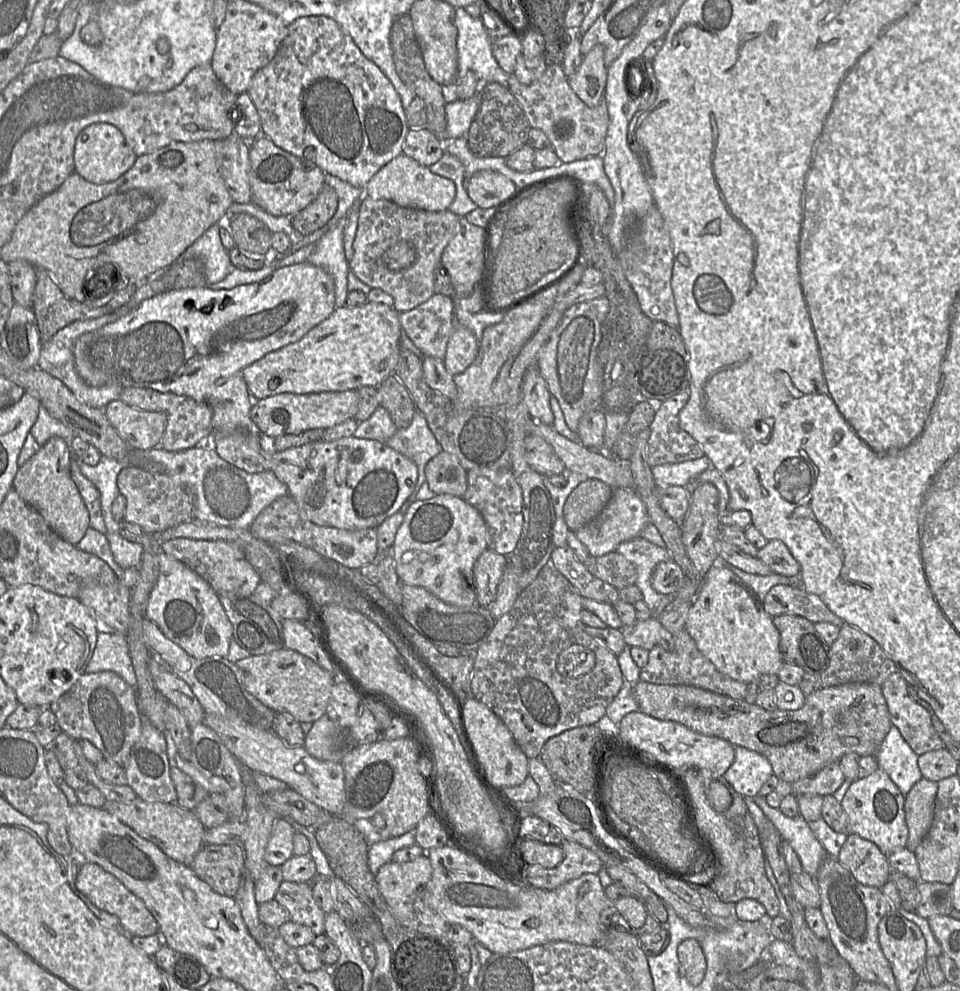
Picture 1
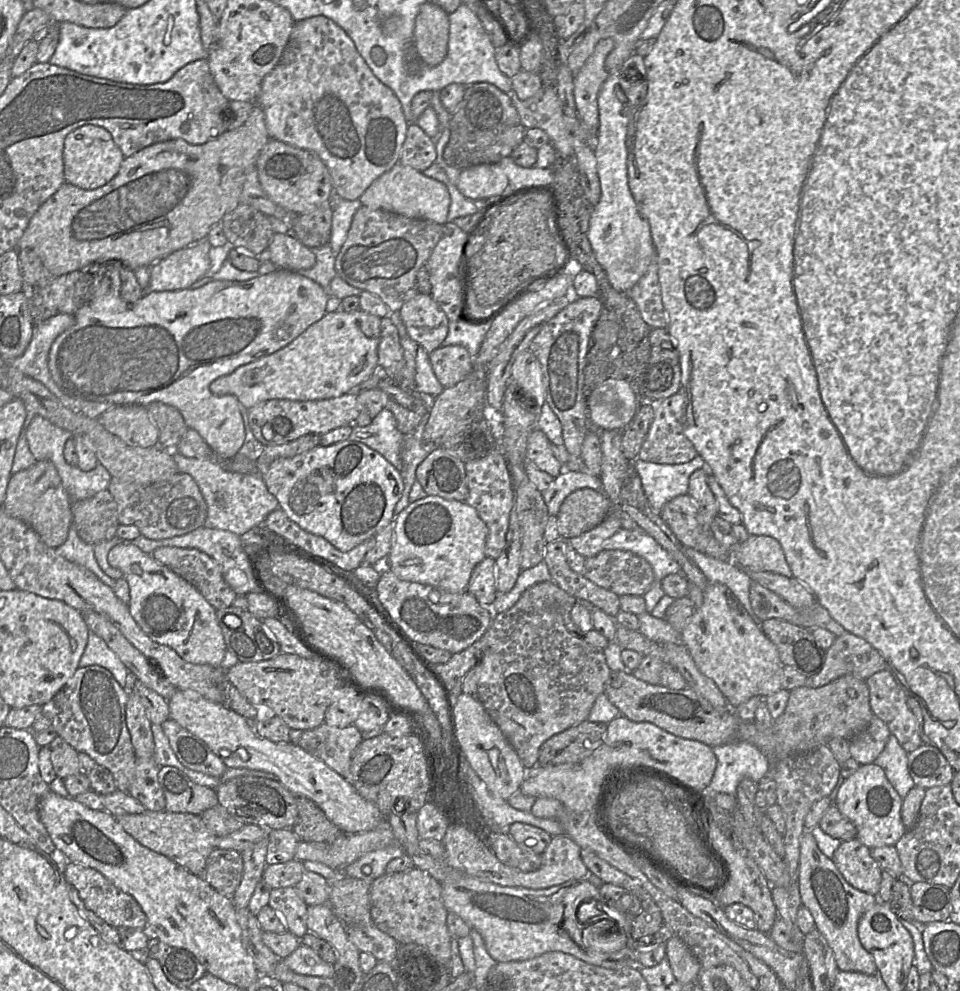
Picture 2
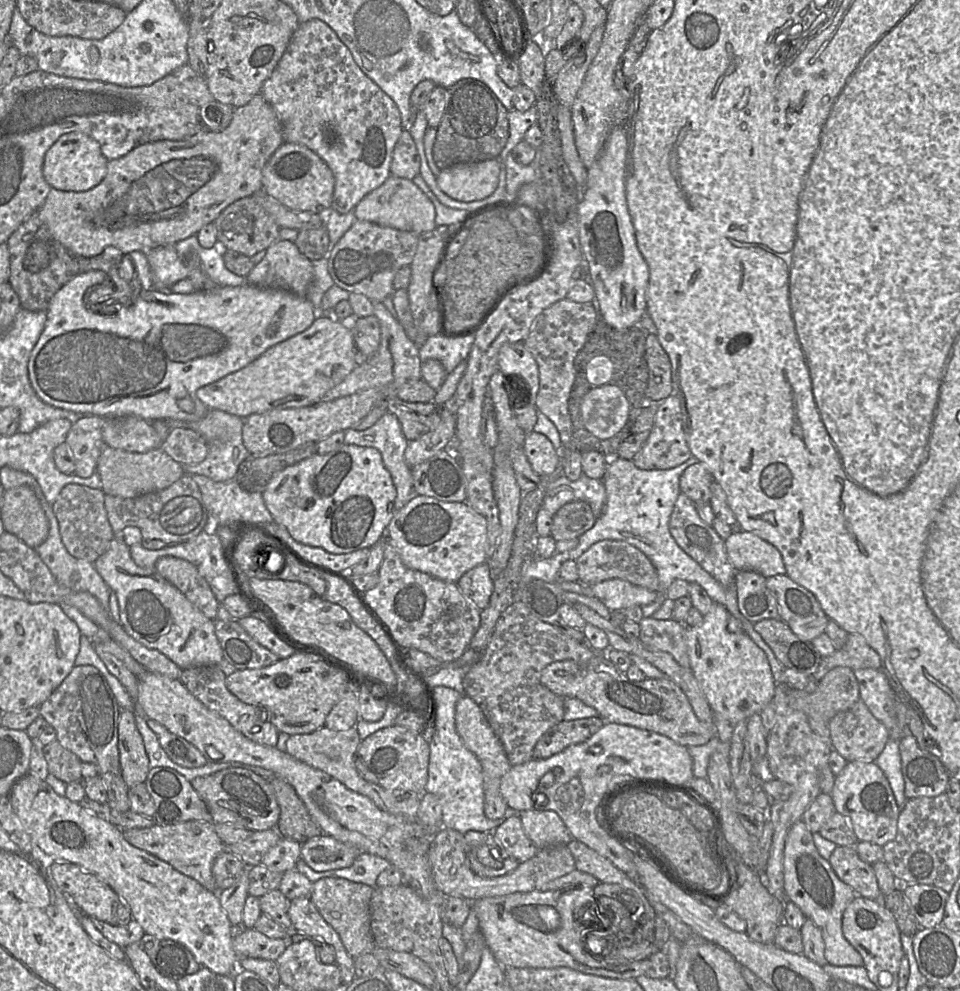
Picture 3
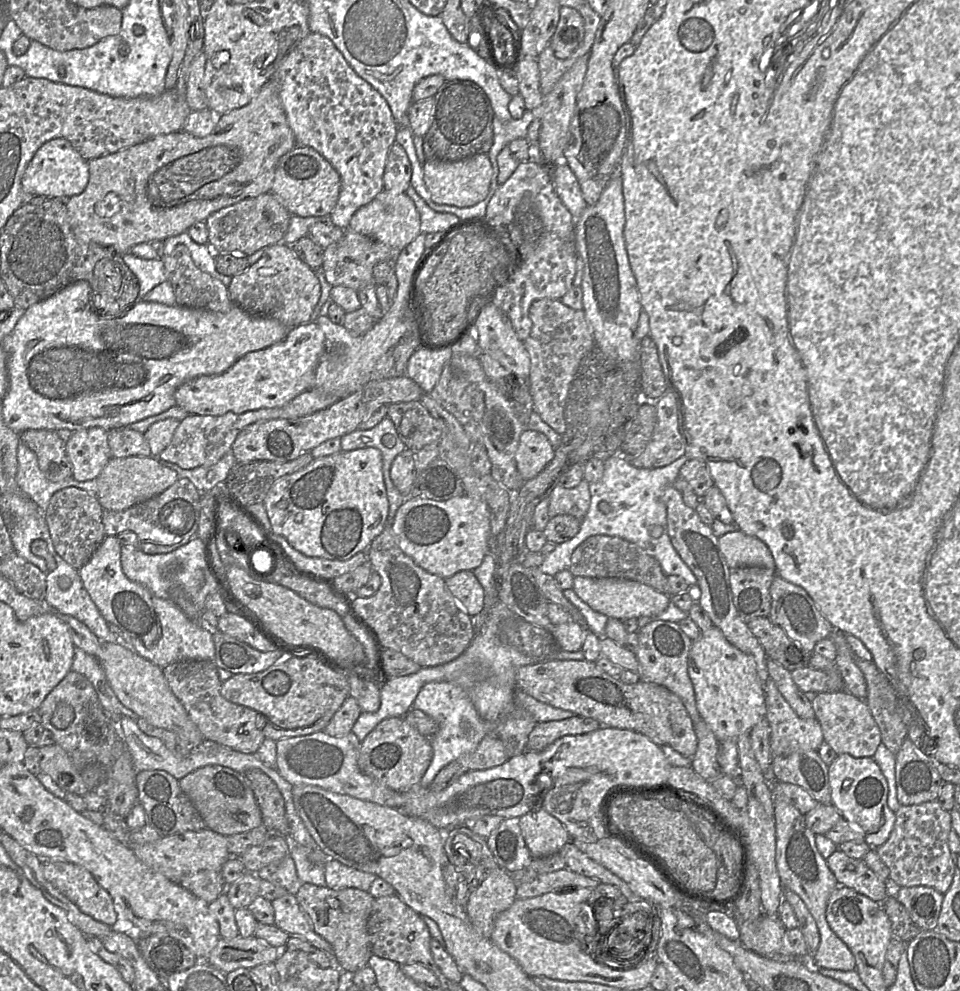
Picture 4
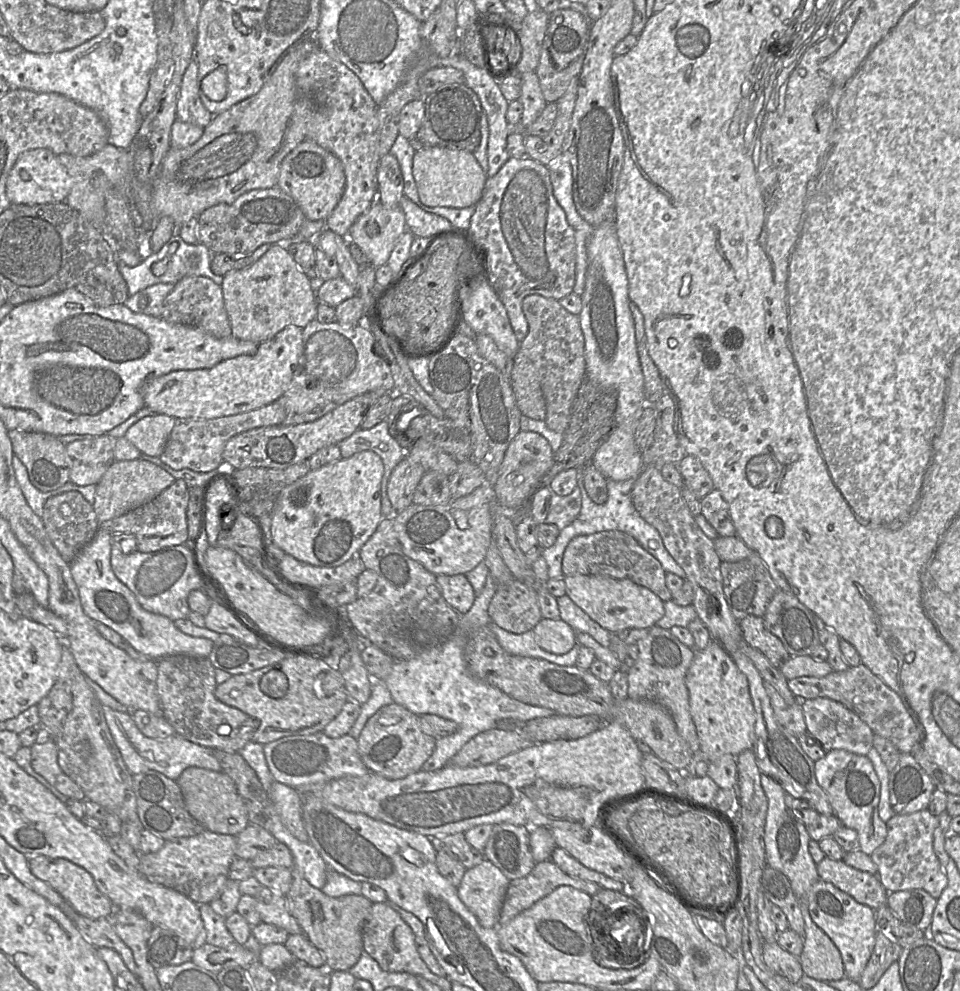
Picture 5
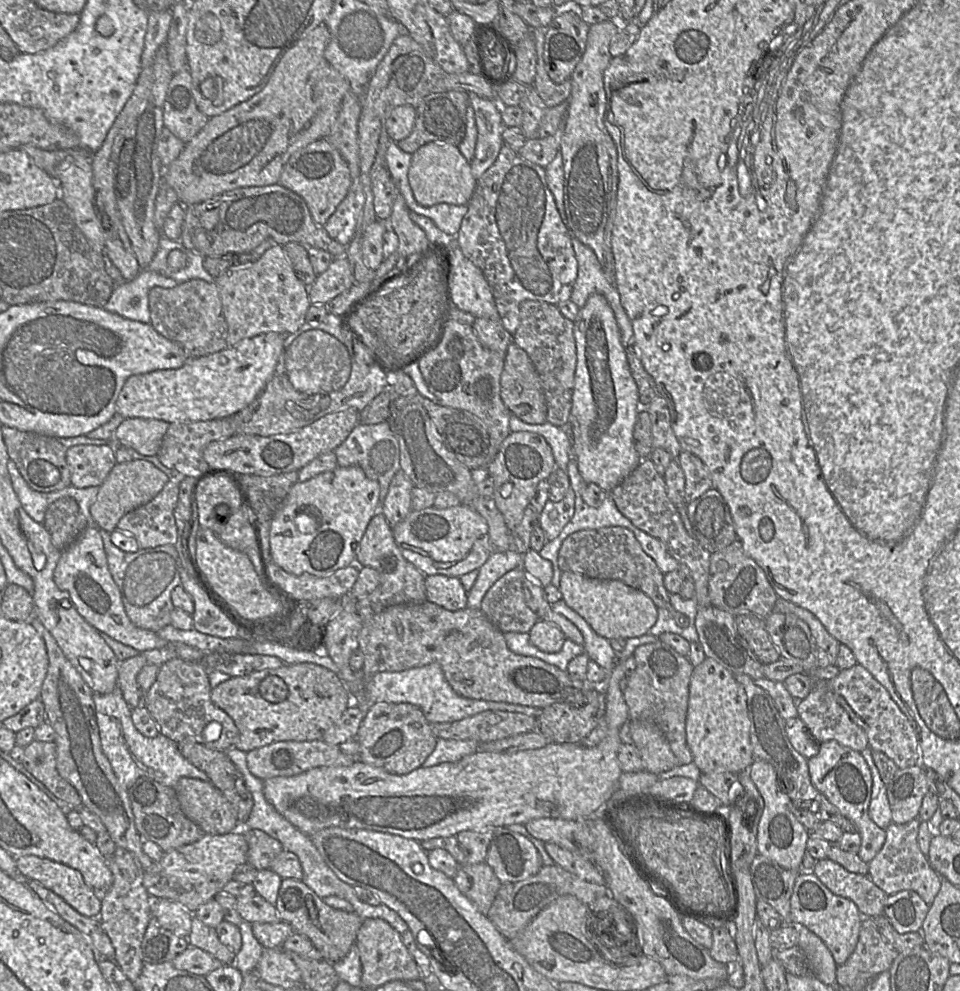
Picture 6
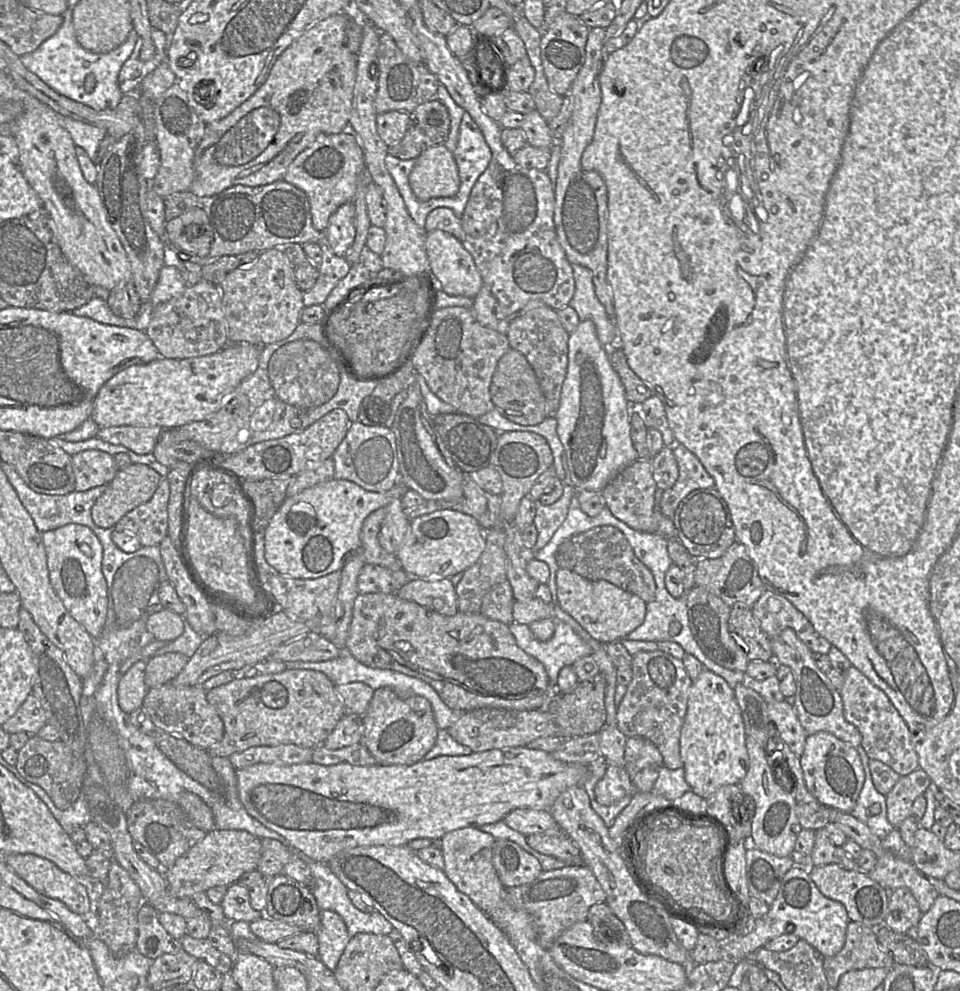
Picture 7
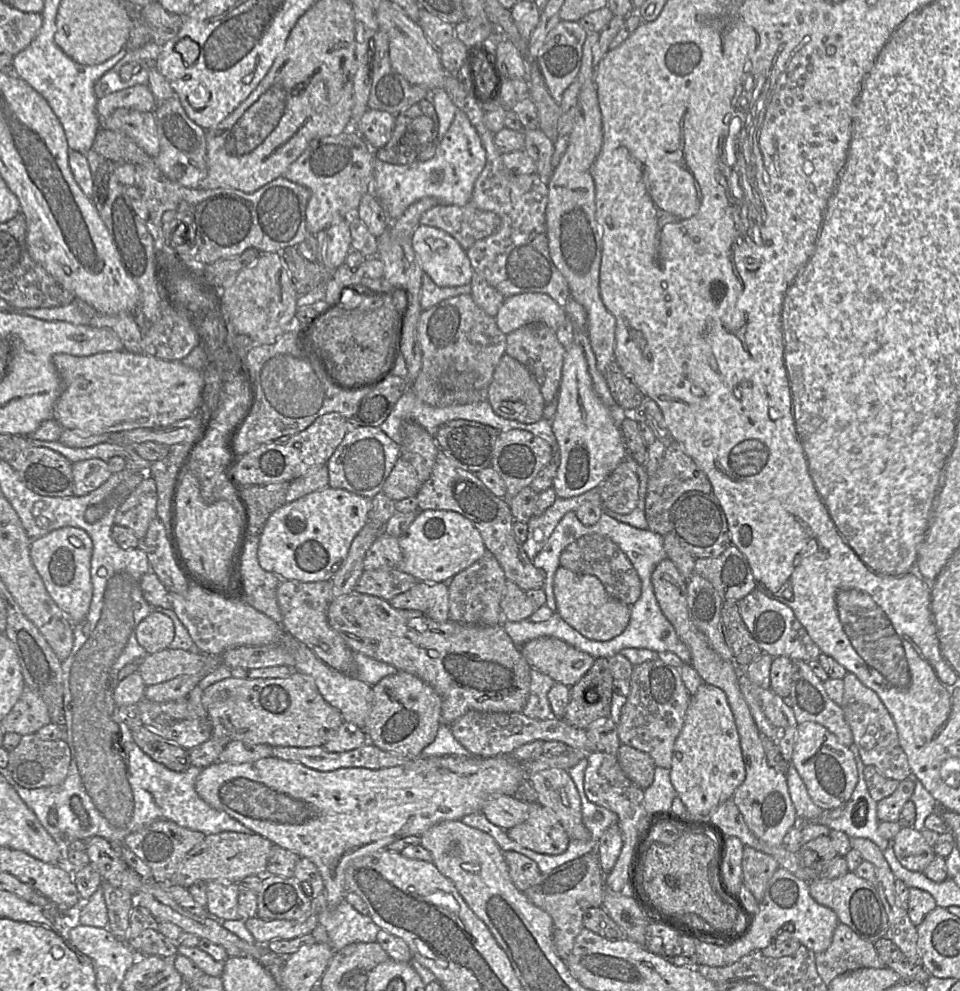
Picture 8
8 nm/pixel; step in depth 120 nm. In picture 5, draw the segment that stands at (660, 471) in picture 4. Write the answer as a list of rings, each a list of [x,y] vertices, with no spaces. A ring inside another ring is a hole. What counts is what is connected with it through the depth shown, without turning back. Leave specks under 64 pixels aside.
[[[583,472],[579,473],[579,489],[582,499],[579,515],[570,525],[560,531],[560,534],[552,546],[545,548],[542,551],[542,557],[548,565],[548,576],[550,579],[564,578],[565,575],[562,571],[563,554],[568,543],[574,537],[608,530],[619,530],[628,533],[634,537],[647,552],[659,560],[666,573],[674,573],[680,578],[686,579],[686,573],[665,548],[659,532],[647,523],[635,509],[631,499],[631,490],[634,481],[635,479],[628,479],[624,481],[607,479],[607,500],[602,504],[596,504],[589,497],[584,487]]]

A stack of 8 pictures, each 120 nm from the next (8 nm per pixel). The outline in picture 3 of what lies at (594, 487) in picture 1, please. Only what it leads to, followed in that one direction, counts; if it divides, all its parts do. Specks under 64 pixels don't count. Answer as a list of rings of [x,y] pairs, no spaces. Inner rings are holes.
[[[581,500],[568,502],[553,515],[550,536],[556,542],[578,539],[594,526],[596,519],[587,502]]]

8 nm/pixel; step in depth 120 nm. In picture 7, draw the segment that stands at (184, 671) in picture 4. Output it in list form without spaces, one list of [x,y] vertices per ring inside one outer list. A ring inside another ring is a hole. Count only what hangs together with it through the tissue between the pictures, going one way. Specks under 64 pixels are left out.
[[[168,682],[148,689],[142,707],[148,712],[155,728],[185,739],[194,746],[209,749],[221,741],[224,724],[209,704],[202,686],[177,687]]]

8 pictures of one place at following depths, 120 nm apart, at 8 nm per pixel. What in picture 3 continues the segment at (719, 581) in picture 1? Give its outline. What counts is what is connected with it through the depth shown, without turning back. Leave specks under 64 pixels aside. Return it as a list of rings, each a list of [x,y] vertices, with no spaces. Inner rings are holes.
[[[713,603],[710,611],[703,616],[699,626],[686,627],[684,638],[687,645],[687,654],[692,670],[700,689],[702,690],[711,710],[721,715],[734,726],[742,720],[747,720],[755,713],[760,713],[772,700],[776,687],[770,664],[765,652],[745,633],[732,633],[727,629],[731,614],[726,607]]]

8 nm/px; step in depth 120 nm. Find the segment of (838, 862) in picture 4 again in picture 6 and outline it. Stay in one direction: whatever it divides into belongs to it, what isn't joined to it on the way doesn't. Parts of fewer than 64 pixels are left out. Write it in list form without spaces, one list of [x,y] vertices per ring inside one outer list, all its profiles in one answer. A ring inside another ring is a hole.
[[[828,858],[817,860],[813,872],[833,894],[853,901],[864,918],[883,914],[888,895],[868,875],[849,872]]]

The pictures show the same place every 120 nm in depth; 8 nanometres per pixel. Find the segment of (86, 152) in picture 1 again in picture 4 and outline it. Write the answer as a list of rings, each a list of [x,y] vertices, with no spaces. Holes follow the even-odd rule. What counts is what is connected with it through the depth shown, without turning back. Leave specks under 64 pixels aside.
[[[55,138],[37,150],[23,174],[21,184],[23,190],[33,196],[67,200],[86,189],[89,176],[88,160],[83,158],[68,140]]]

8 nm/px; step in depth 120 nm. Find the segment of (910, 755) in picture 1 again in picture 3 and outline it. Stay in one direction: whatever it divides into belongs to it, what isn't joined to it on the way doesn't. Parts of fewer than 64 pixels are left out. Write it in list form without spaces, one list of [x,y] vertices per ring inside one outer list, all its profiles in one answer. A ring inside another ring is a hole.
[[[889,738],[883,751],[874,761],[887,777],[892,788],[897,804],[901,808],[905,806],[905,782],[902,773],[899,740]]]

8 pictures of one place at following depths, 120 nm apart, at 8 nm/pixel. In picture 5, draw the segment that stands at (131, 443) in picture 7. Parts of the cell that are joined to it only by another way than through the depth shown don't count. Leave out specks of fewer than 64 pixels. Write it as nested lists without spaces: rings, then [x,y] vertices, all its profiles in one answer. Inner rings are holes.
[[[153,414],[134,423],[124,437],[142,453],[159,457],[166,447],[175,423],[174,417]]]

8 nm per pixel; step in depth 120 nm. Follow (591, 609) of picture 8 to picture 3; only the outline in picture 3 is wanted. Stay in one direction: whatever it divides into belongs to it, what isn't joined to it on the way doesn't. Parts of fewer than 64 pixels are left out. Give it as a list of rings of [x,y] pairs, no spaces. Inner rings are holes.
[[[617,578],[593,584],[591,588],[593,597],[599,599],[610,611],[645,606],[657,597],[657,591]]]

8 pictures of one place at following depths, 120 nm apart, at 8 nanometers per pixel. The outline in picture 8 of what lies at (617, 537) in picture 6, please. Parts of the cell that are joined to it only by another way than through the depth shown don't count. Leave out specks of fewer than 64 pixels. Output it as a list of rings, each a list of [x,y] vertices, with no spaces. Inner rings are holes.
[[[589,534],[578,538],[562,551],[560,565],[579,574],[597,577],[611,597],[629,606],[641,596],[642,585],[637,571],[626,554],[606,536]]]

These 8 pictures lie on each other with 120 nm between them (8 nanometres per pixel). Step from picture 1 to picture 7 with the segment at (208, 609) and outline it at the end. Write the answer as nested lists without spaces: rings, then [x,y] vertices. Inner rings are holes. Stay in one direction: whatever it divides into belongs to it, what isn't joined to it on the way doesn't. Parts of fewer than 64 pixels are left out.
[[[68,524],[42,533],[47,554],[49,579],[71,616],[93,637],[99,638],[107,616],[107,582],[102,572],[103,548],[95,533],[81,524]]]

